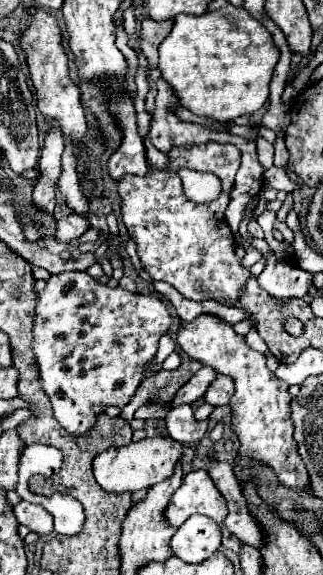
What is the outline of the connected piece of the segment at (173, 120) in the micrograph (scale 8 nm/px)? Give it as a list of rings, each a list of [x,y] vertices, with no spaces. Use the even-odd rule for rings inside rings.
[[[159,79],[157,81],[155,113],[153,113],[151,131],[149,131],[149,139],[159,151],[169,153],[175,145],[217,141],[219,133],[215,133],[203,125],[181,121],[173,113],[173,109],[179,105],[181,103],[177,101],[177,97],[173,97],[173,89],[169,89],[169,85],[165,85],[165,81]]]

